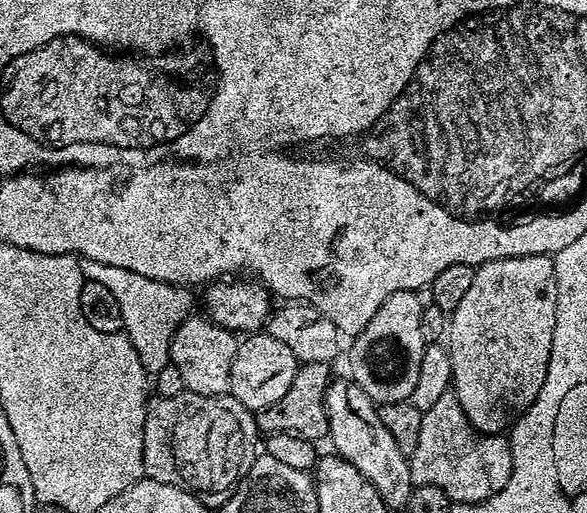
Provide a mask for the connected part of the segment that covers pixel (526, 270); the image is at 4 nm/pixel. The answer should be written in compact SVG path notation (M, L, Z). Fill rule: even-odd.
M550 255L487 260L475 268L469 291L449 316L449 351L451 388L477 431L502 433L541 394L556 322L557 274Z

